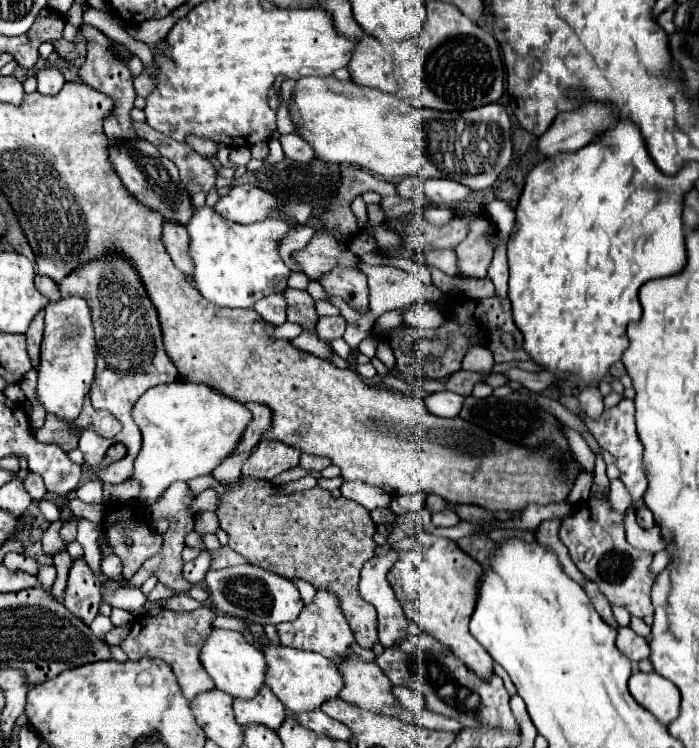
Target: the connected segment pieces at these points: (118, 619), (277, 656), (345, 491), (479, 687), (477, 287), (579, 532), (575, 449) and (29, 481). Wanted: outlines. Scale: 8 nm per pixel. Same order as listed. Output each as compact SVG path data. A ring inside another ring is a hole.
M112 608L112 614L110 614L110 620L114 626L128 626L132 622L132 614L126 612L126 610L120 610L120 608Z
M268 644L264 646L264 656L268 660L268 676L266 684L284 700L288 712L314 712L320 710L324 700L332 700L340 696L344 688L344 678L332 660L316 654L316 652L296 652L294 648L282 648Z
M344 482L340 486L340 492L344 498L350 498L358 504L362 504L366 510L374 510L374 508L388 508L392 502L392 496L382 492L382 488L376 486L368 486L362 482Z
M410 630L406 640L392 648L386 648L380 656L376 656L376 664L392 680L394 686L408 686L412 690L418 690L420 694L424 694L428 710L454 718L468 730L490 726L502 732L520 732L520 726L510 710L510 696L502 678L493 674L492 680L484 682L478 676L472 676L472 672L468 672L468 668L464 668L464 664L460 664L456 656L450 656L450 652L438 640L432 640L432 636L424 636L424 632L412 634Z
M428 266L428 270L432 274L432 284L442 292L462 292L470 298L486 298L496 294L496 288L490 278L448 278L438 268Z
M588 500L584 504L578 506L578 510L568 516L564 522L562 522L562 528L560 528L560 540L562 544L568 548L570 552L570 558L572 562L578 566L578 570L592 582L598 584L600 592L608 598L610 604L616 604L616 606L622 606L626 608L632 616L638 616L638 618L644 618L646 614L654 614L654 608L652 608L652 602L650 602L650 588L654 584L654 574L650 572L650 562L652 562L652 554L648 552L640 552L636 548L632 548L626 538L624 538L624 514L620 512L614 512L610 508L610 502L608 500Z
M563 426L561 432L567 439L571 451L576 456L578 462L586 471L592 472L595 466L596 455L592 452L582 436L567 426Z
M32 472L26 476L26 480L24 480L24 486L26 486L28 494L30 494L34 500L42 500L42 496L46 494L44 482L40 480L40 476L36 476L36 474L32 474Z

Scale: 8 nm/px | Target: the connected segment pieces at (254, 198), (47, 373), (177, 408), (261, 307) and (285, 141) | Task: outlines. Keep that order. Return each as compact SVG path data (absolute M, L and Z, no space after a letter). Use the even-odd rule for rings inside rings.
M242 184L230 188L230 192L218 200L214 210L222 218L248 224L272 216L278 210L278 204L280 202L270 192L264 192L256 186Z
M70 296L46 306L46 330L42 340L40 370L38 370L38 400L46 412L52 412L64 420L74 420L84 396L90 390L96 368L96 340L90 318L90 308L84 298Z
M178 380L150 388L140 396L134 408L134 420L144 438L142 450L134 462L134 478L142 484L138 500L150 506L172 482L188 482L220 466L240 444L252 414L242 402L228 398L208 384Z
M272 294L264 300L258 300L254 304L254 310L260 314L260 318L268 324L280 326L286 320L286 298L284 294Z
M286 134L286 136L280 136L280 144L282 144L282 150L288 158L300 162L300 164L312 164L316 160L316 154L312 150L312 146L300 138L298 134Z

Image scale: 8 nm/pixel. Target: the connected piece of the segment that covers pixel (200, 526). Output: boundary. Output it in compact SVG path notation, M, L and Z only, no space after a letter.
M204 512L204 514L200 514L200 518L194 522L194 530L196 530L200 536L204 536L204 534L214 534L218 528L220 528L220 524L218 524L218 518L216 518L214 512Z

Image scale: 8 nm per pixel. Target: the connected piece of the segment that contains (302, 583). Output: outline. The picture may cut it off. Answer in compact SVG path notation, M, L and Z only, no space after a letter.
M292 580L292 582L298 588L298 592L302 594L302 600L308 604L312 600L312 596L316 594L316 588L310 582L306 582L306 580Z

